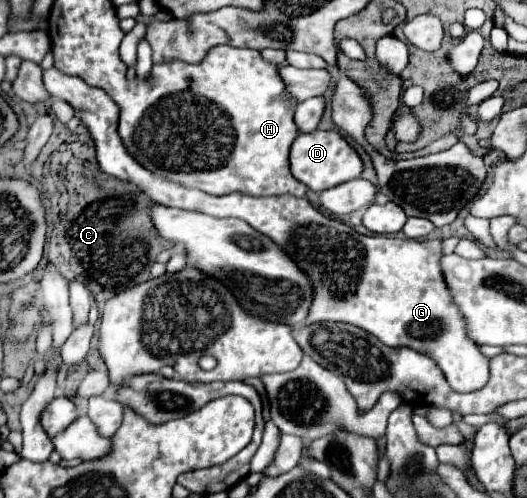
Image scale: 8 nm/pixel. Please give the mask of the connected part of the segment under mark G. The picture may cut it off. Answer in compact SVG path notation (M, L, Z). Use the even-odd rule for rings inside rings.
M58 69L44 73L44 87L52 99L56 97L72 103L74 115L82 125L86 125L96 145L96 159L106 175L138 185L142 193L146 193L152 201L166 207L198 211L214 217L238 217L258 233L270 237L294 261L298 261L298 267L306 271L312 283L312 307L306 319L308 325L342 321L362 327L388 347L410 347L418 353L430 355L430 359L434 359L444 371L454 391L476 391L486 385L488 357L484 357L478 345L466 337L464 319L454 307L440 271L438 261L442 257L442 249L438 239L414 241L398 237L360 235L348 225L324 217L304 197L250 197L242 193L210 197L198 189L156 177L154 173L138 165L124 149L116 133L118 105L114 105L102 89L94 89L80 77L64 75Z

